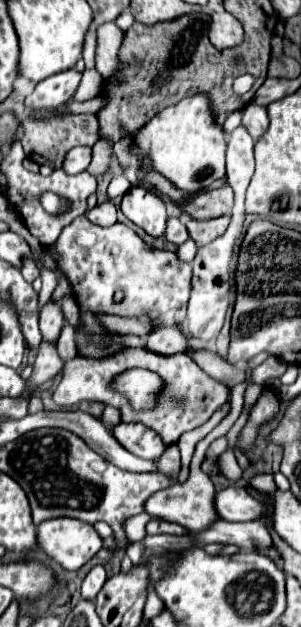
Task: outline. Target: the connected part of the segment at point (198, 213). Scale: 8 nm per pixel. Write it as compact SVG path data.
M141 169L139 171L141 179L151 181L159 191L167 193L169 199L184 213L189 213L193 219L213 219L221 215L229 215L233 207L233 189L229 185L223 185L219 189L211 191L197 191L195 193L185 193L171 185L169 181L161 179L159 173Z

